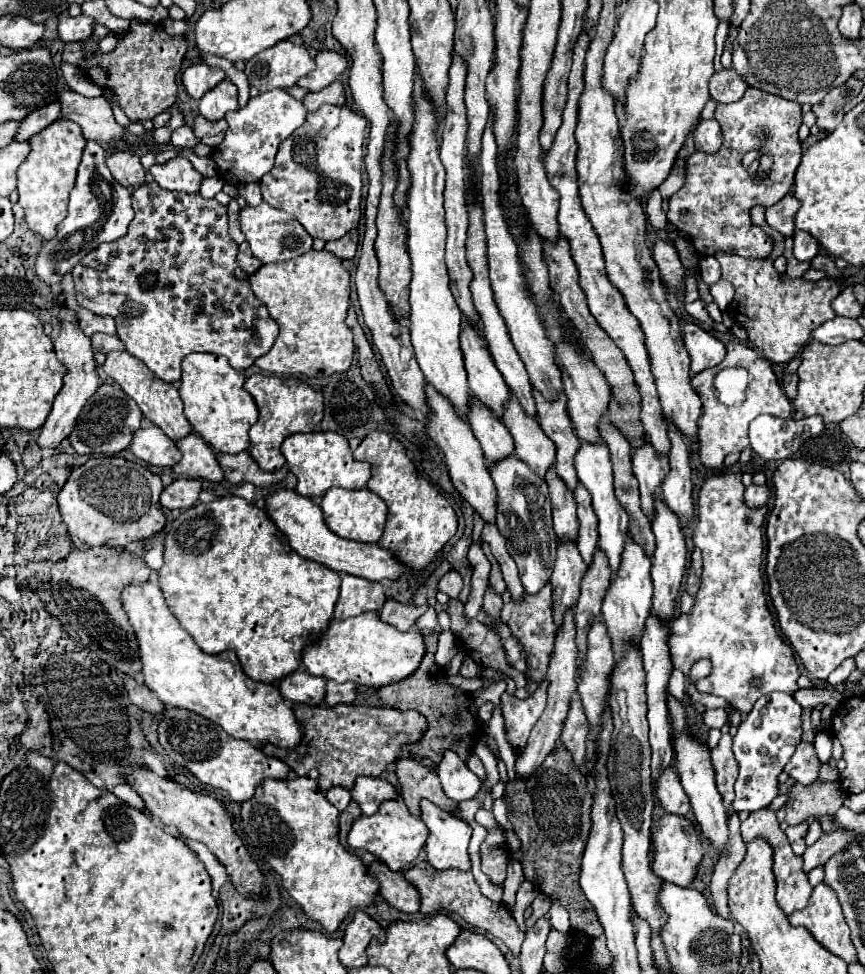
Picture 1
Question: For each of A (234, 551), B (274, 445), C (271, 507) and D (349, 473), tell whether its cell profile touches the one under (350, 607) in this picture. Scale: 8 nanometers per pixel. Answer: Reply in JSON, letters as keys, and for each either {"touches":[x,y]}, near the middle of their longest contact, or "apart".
{"A":{"touches":[338,596]},"B":"apart","C":{"touches":[361,577]},"D":"apart"}

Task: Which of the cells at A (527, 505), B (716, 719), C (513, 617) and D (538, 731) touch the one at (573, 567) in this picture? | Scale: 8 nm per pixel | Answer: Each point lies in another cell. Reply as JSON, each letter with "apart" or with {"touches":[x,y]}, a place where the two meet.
{"A":{"touches":[553,563]},"B":"apart","C":{"touches":[551,608]},"D":{"touches":[564,617]}}

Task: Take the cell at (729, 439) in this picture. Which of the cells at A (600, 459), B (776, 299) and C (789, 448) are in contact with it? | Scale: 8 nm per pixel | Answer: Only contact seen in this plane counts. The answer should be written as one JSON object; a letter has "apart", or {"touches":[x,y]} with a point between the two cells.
{"A":"apart","B":{"touches":[759,353]},"C":{"touches":[760,415]}}

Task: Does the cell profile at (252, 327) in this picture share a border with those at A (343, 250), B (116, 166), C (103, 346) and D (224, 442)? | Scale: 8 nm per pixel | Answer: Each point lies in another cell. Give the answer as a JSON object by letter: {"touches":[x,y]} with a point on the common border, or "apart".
{"A":"apart","B":{"touches":[140,185]},"C":{"touches":[120,340]},"D":{"touches":[207,352]}}

